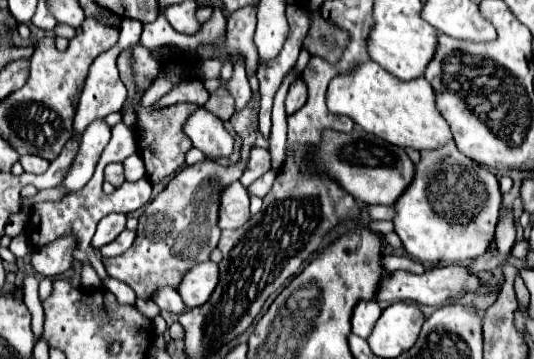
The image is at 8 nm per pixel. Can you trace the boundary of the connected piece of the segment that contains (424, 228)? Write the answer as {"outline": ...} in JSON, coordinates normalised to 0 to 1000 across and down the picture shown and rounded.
{"outline":[[[841,393],[826,415],[788,426],[788,454],[777,460],[773,510],[740,565],[743,599],[736,621],[740,621],[740,649],[751,660],[758,699],[770,716],[785,721],[788,733],[826,733],[826,727],[863,733],[863,727],[893,721],[916,699],[916,671],[927,649],[934,582],[938,582],[938,532],[931,493],[916,471],[897,465],[886,443],[860,426],[852,393]]]}

